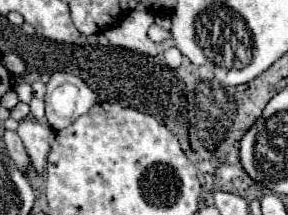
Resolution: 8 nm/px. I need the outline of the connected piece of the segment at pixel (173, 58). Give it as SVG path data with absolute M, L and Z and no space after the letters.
M171 47L171 49L167 49L165 51L165 63L171 67L171 69L177 69L177 67L181 67L181 61L183 61L183 55L179 53L179 49L175 49L175 47Z

